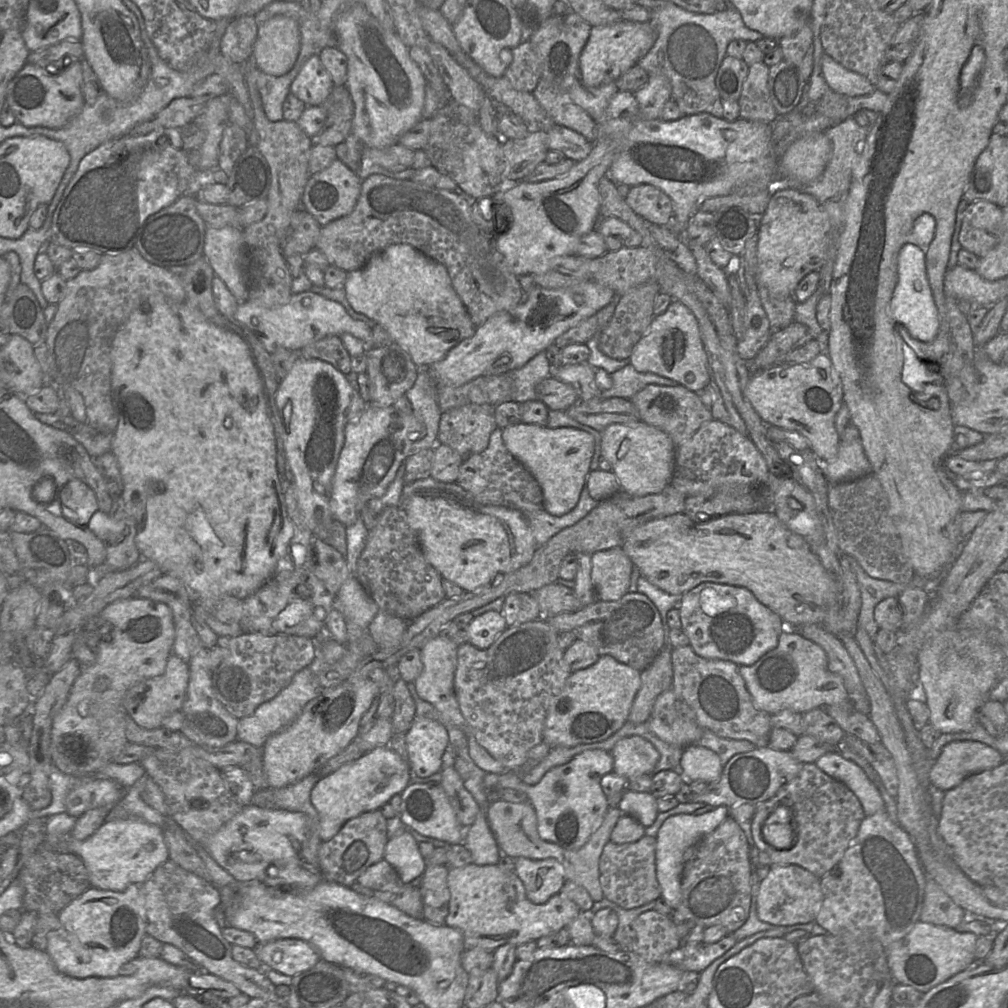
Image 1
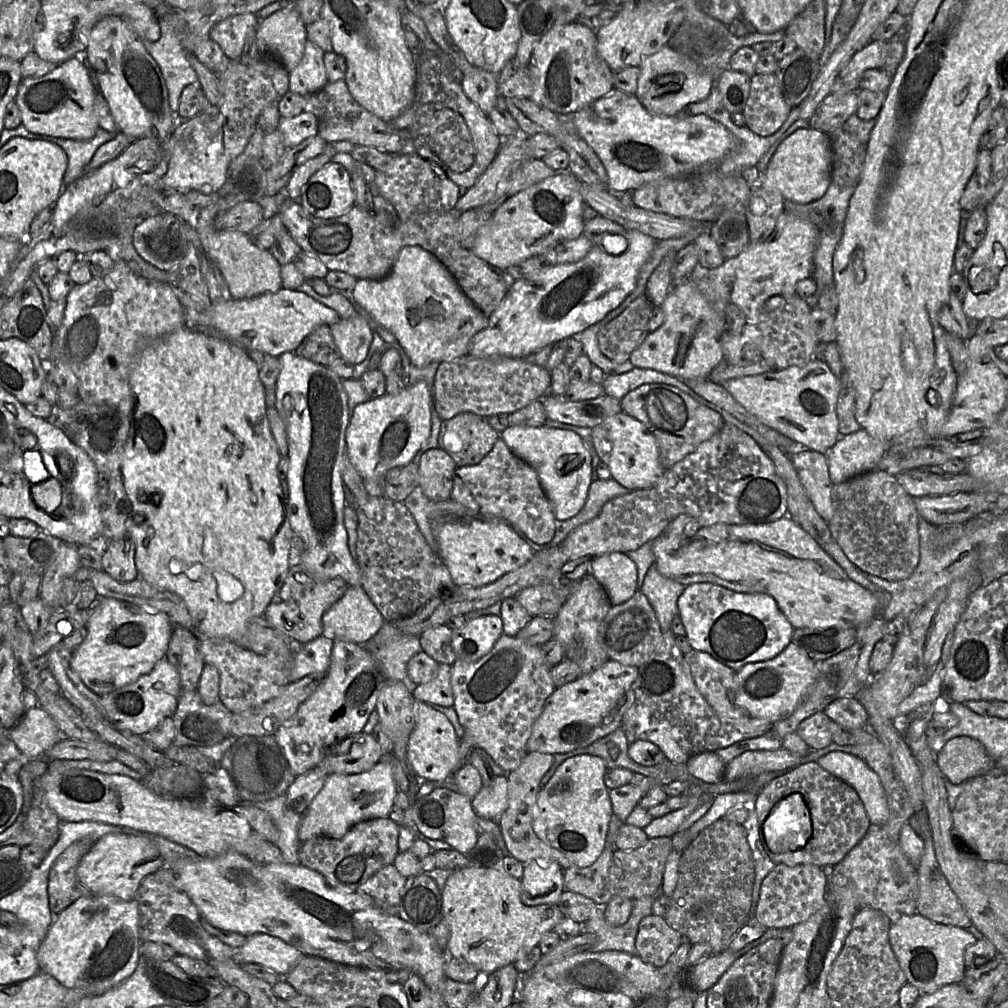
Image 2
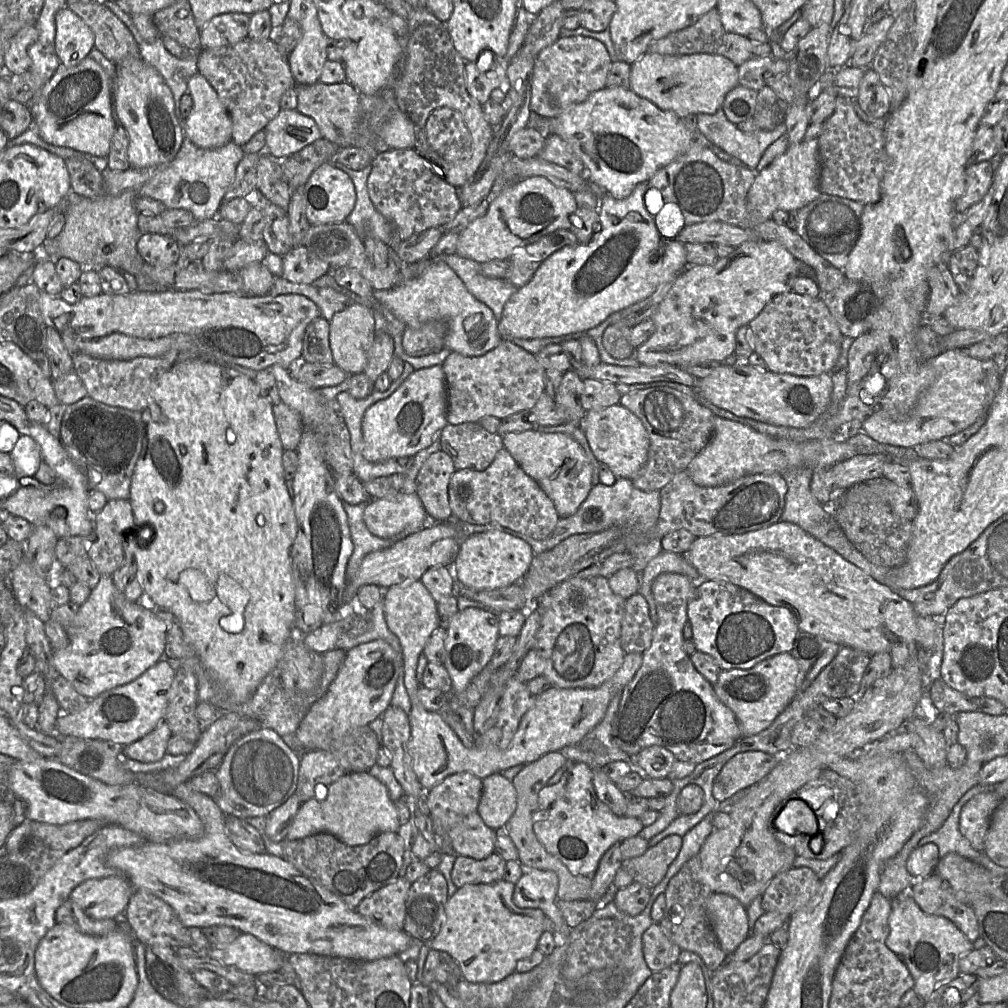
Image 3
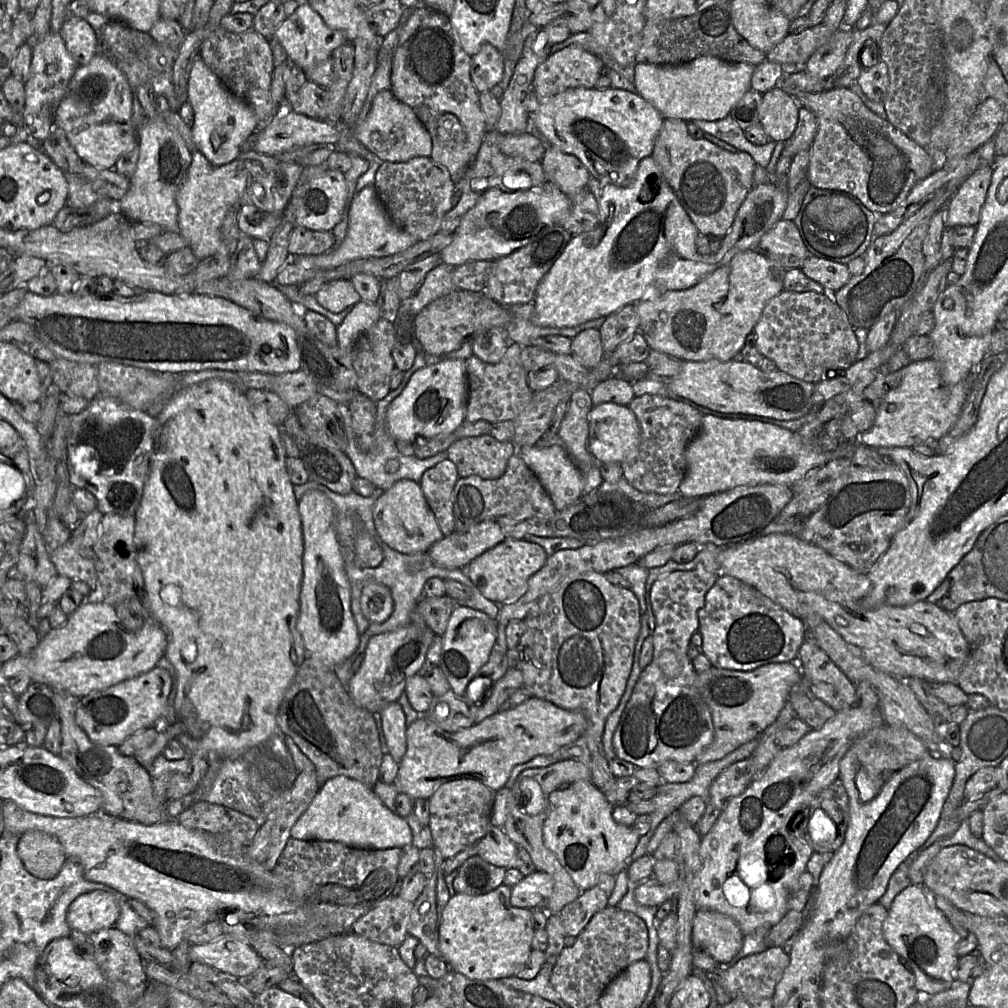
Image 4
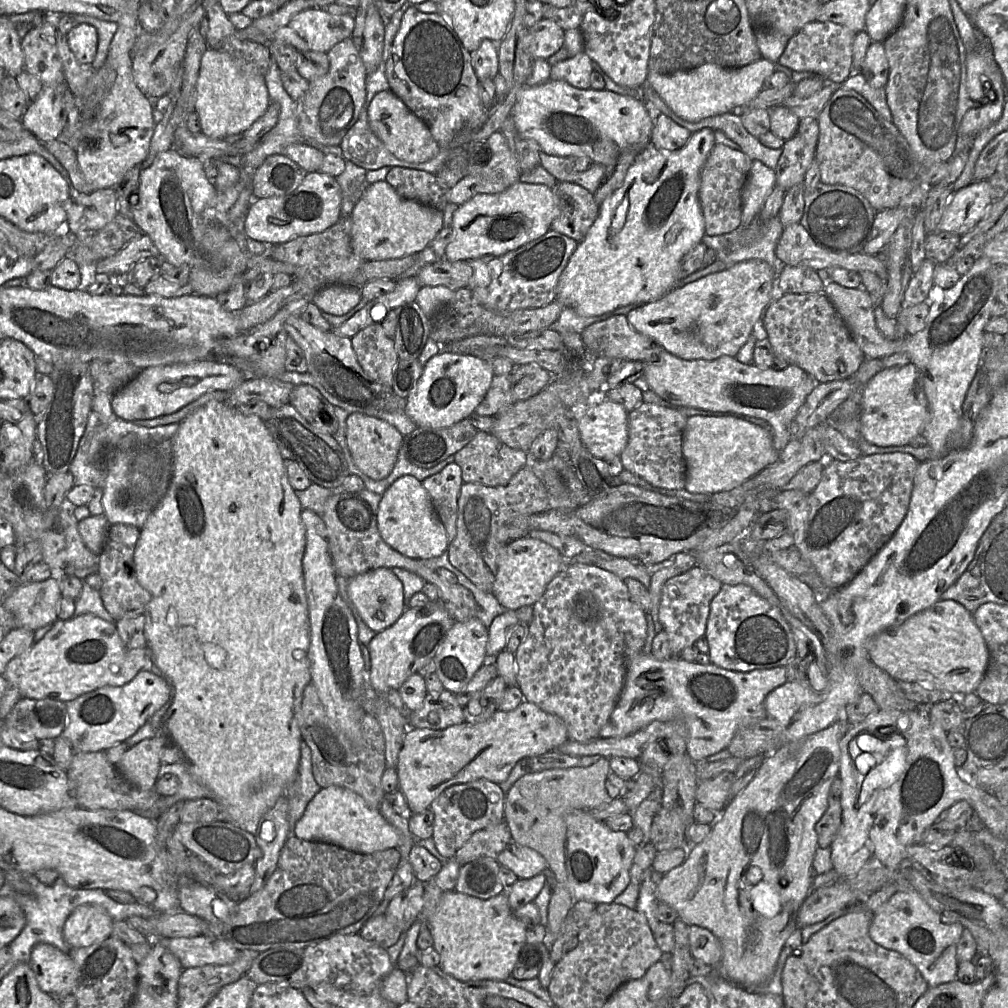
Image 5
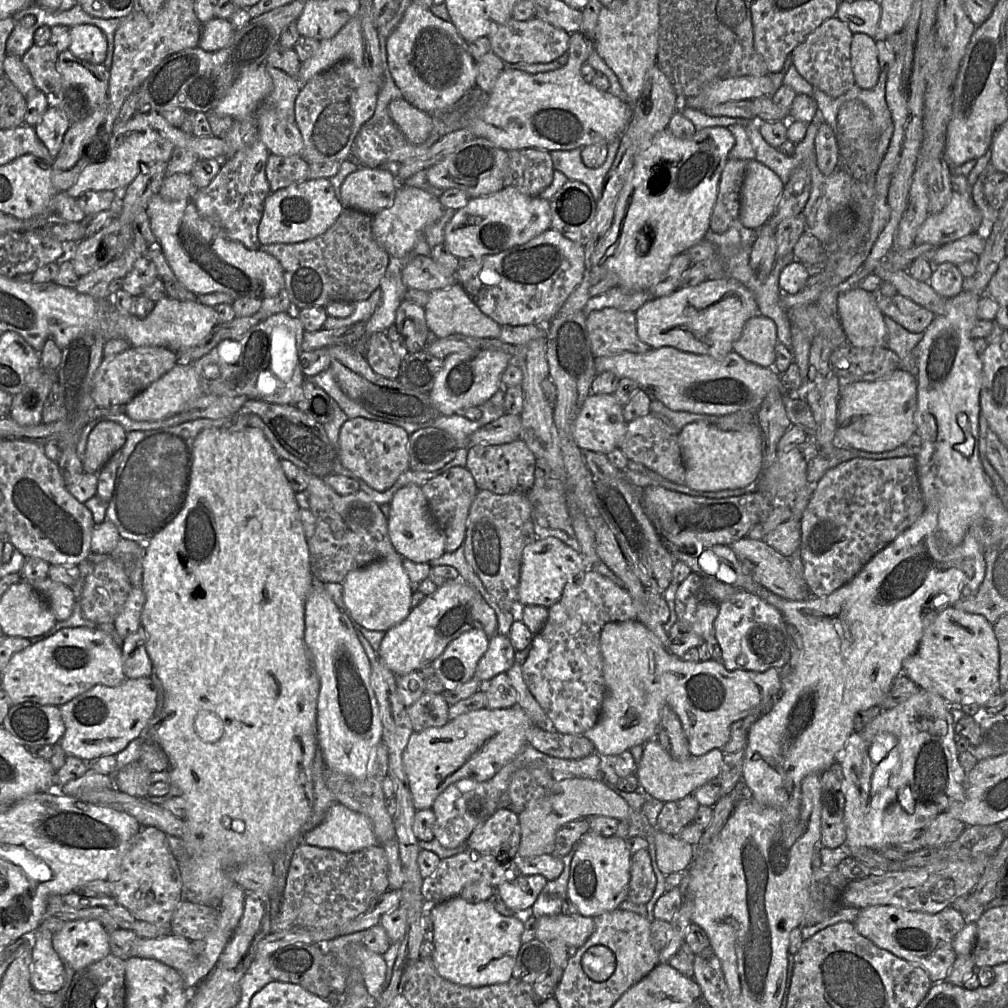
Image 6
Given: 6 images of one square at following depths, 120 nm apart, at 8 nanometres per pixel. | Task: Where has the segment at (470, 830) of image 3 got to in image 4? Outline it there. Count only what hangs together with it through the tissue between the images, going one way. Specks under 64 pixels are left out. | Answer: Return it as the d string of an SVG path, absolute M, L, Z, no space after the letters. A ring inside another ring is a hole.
M490 826L476 846L477 855L486 862L506 869L516 868L517 845L501 828Z

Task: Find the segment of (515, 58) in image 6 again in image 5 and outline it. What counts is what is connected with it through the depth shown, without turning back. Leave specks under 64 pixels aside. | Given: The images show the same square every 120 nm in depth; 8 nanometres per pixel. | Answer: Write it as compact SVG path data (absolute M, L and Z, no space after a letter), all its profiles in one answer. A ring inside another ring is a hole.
M542 19L529 28L532 56L536 60L548 60L564 46L565 34L555 21Z

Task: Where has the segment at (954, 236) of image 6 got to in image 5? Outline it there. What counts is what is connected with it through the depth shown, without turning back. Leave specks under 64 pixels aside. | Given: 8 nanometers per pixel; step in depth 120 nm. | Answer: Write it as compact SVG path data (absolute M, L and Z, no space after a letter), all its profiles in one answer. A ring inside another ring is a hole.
M973 181L952 194L937 232L953 232L963 236L985 217L993 203L989 181Z

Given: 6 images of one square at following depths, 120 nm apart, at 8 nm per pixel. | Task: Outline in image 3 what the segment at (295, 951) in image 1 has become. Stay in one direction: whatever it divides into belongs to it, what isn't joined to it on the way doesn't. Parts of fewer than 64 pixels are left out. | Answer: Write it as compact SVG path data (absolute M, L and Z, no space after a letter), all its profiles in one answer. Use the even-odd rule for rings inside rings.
M242 932L226 946L210 947L206 955L256 977L261 973L279 971L287 956L256 936Z

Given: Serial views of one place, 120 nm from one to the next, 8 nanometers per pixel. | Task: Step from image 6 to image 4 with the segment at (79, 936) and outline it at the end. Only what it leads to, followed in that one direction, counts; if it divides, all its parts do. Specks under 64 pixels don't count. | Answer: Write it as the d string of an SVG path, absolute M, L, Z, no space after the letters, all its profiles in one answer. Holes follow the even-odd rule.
M95 890L78 896L68 907L66 916L70 930L89 934L115 926L120 914L116 896Z

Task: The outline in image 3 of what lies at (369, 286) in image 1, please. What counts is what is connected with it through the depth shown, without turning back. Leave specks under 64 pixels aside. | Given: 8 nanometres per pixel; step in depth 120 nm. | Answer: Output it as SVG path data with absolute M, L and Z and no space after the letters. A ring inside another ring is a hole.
M430 260L429 266L416 278L391 289L374 290L373 298L389 309L407 328L419 328L433 320L446 320L449 325L445 337L445 348L464 356L482 356L502 342L498 330L498 320L492 310L468 292L462 280L441 260Z

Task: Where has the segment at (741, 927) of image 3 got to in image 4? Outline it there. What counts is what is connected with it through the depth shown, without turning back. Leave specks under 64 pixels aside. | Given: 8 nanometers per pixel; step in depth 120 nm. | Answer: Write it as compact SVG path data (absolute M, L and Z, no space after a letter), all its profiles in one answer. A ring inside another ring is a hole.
M697 909L692 926L694 948L709 954L719 965L730 965L744 945L738 924L722 913Z

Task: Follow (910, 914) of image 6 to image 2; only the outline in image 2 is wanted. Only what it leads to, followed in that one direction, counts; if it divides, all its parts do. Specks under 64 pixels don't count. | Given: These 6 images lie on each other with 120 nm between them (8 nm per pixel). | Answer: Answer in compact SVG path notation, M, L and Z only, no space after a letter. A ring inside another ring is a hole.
M919 913L902 916L891 924L889 931L889 944L907 983L916 987L921 995L931 994L945 985L960 983L966 970L964 953L976 942L966 929L933 922Z

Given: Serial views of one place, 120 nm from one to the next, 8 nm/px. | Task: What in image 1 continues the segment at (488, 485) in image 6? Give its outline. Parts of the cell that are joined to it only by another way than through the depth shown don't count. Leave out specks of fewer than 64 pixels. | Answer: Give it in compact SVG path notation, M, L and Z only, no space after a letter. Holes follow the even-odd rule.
M467 404L442 412L437 443L458 452L463 461L483 452L497 428L494 411L489 404Z

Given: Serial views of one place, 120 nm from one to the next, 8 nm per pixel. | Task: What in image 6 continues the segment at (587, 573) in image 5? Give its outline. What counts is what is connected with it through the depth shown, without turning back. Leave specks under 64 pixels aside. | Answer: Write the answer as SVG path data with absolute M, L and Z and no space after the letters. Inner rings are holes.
M591 567L571 580L561 599L548 608L547 621L543 629L533 636L529 653L521 665L521 673L527 688L557 732L583 735L598 721L605 693L600 633L607 623L628 620L636 620L636 610L628 592Z

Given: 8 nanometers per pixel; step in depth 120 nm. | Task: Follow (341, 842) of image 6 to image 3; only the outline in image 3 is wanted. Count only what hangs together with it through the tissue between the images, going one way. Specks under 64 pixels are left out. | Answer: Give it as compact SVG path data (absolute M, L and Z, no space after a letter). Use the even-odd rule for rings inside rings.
M369 772L347 773L329 785L321 794L303 803L286 839L294 841L318 833L329 833L349 846L367 844L382 832L398 832L400 822L386 787Z

